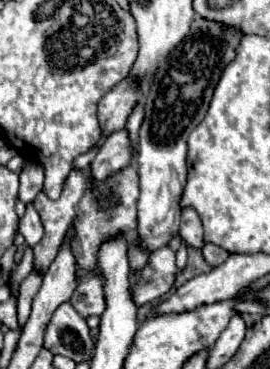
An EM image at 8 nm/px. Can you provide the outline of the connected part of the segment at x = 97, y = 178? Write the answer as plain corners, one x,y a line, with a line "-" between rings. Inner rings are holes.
121,129
105,139
95,159
91,161
91,179
93,183
103,183
107,177
119,173
119,169
131,165
131,143
127,131

